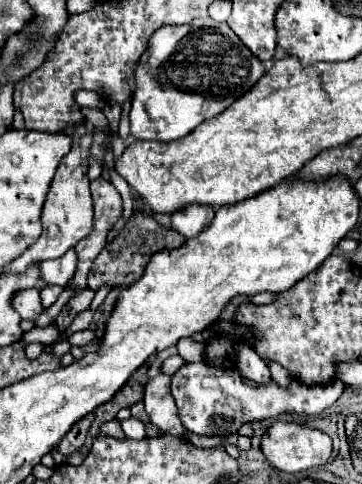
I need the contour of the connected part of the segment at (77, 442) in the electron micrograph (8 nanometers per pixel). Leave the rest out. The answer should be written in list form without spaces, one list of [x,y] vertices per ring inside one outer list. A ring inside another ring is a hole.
[[[88,414],[88,416],[84,416],[84,418],[80,418],[80,420],[68,430],[68,434],[60,440],[60,444],[56,446],[56,450],[58,450],[60,454],[64,454],[64,456],[76,452],[76,450],[84,444],[84,438],[86,438],[86,432],[88,432],[92,420],[94,420],[94,414]]]

